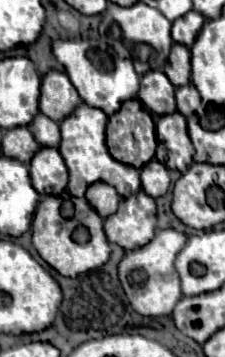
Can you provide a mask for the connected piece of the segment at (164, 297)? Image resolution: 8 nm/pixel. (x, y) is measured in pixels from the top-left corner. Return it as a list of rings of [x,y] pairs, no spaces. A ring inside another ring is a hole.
[[[162,229],[162,231],[156,233],[156,237],[148,245],[144,245],[142,249],[128,251],[124,255],[124,259],[120,261],[118,271],[120,271],[122,289],[124,289],[126,297],[130,299],[130,305],[140,315],[150,315],[150,317],[172,315],[174,305],[182,297],[180,279],[178,279],[178,273],[174,269],[174,259],[182,251],[186,241],[188,241],[188,237],[184,233],[180,233],[180,231]]]

